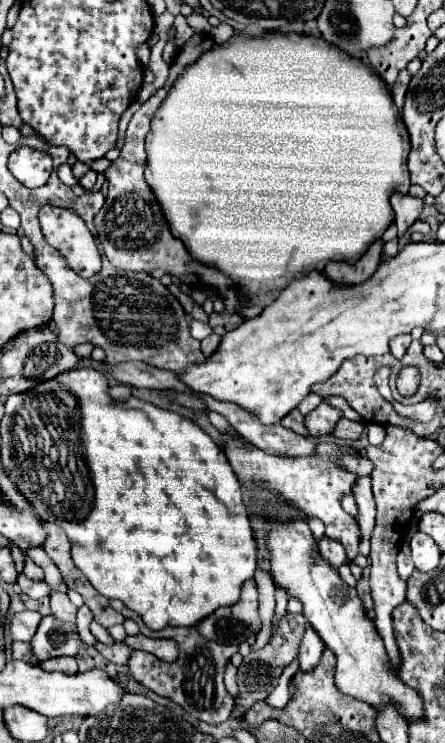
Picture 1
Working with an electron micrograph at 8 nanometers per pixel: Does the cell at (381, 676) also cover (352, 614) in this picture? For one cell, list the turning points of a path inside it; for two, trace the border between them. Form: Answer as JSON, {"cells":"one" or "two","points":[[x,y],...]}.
{"cells":"one","points":[[358,647]]}

